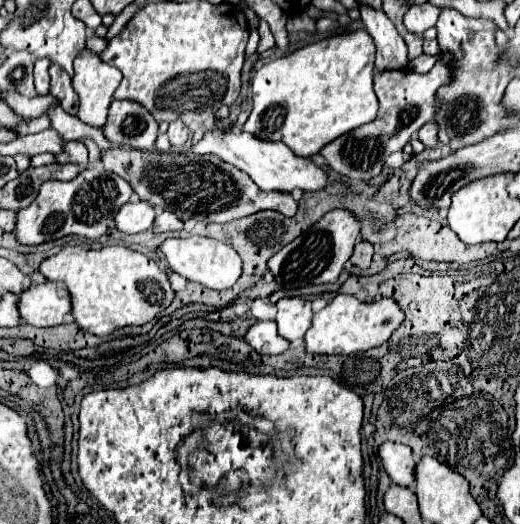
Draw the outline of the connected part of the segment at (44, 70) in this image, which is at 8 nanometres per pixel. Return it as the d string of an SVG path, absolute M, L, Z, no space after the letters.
M38 58L36 66L34 66L34 82L36 82L36 90L40 96L44 96L50 86L50 74L48 74L50 64L52 62L48 58Z

